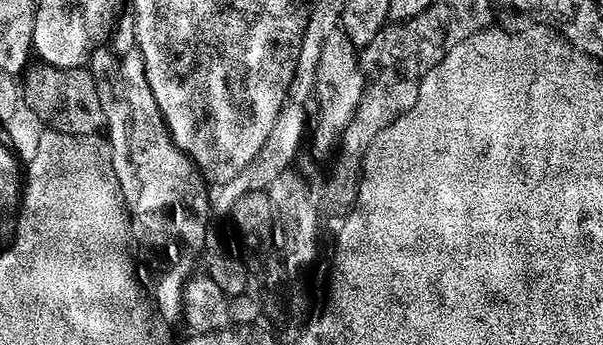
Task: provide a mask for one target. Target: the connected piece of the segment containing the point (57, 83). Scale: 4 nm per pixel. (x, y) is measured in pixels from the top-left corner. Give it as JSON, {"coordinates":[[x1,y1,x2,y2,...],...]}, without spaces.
{"coordinates":[[44,63,38,66,26,74,30,90,27,103,42,117,44,124,56,131,84,137,95,137,99,130,102,132,105,120,95,78,91,76,90,70,86,66,50,67]]}

